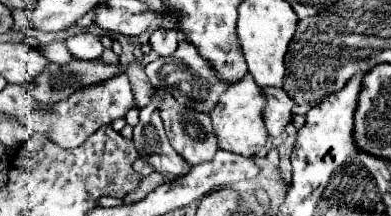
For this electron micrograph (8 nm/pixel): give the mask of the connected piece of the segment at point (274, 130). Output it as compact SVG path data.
M267 88L265 90L269 102L265 104L265 126L269 136L279 136L287 124L291 124L293 98L283 88Z

